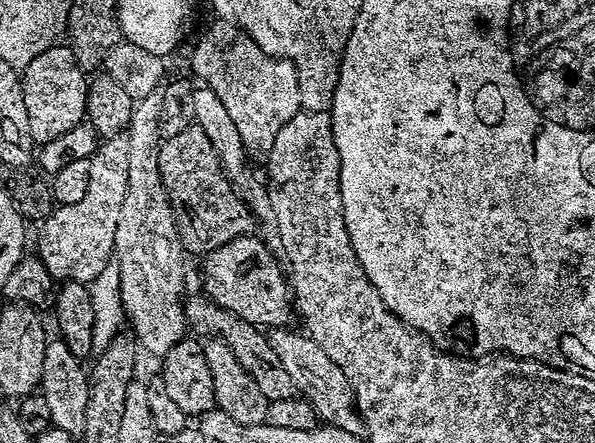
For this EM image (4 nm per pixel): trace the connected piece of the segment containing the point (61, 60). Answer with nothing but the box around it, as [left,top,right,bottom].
[21,43,87,146]

